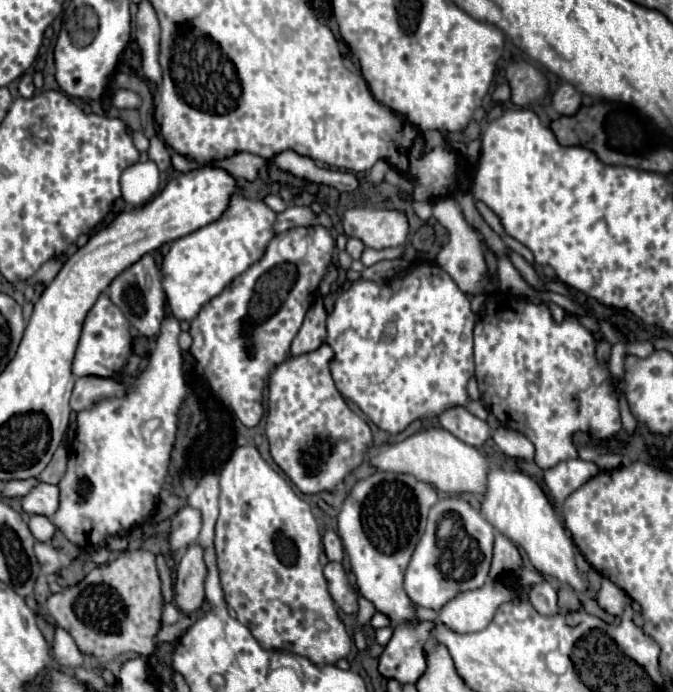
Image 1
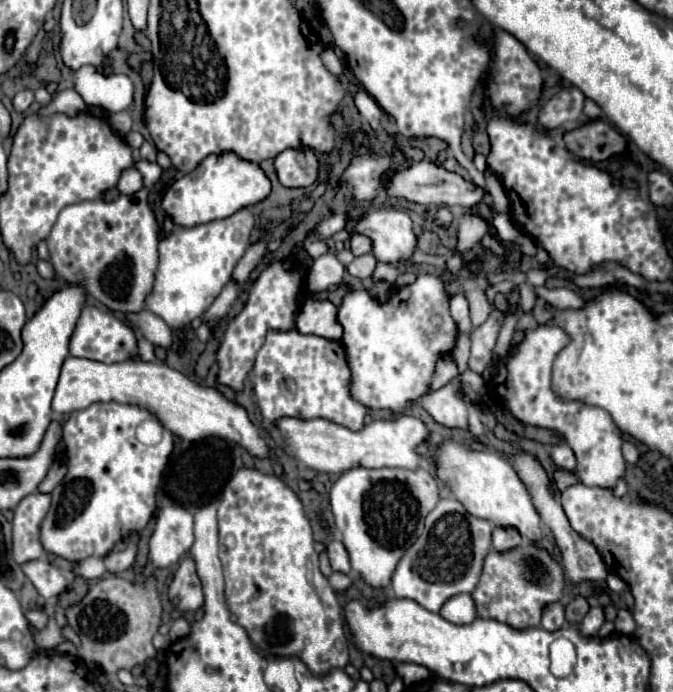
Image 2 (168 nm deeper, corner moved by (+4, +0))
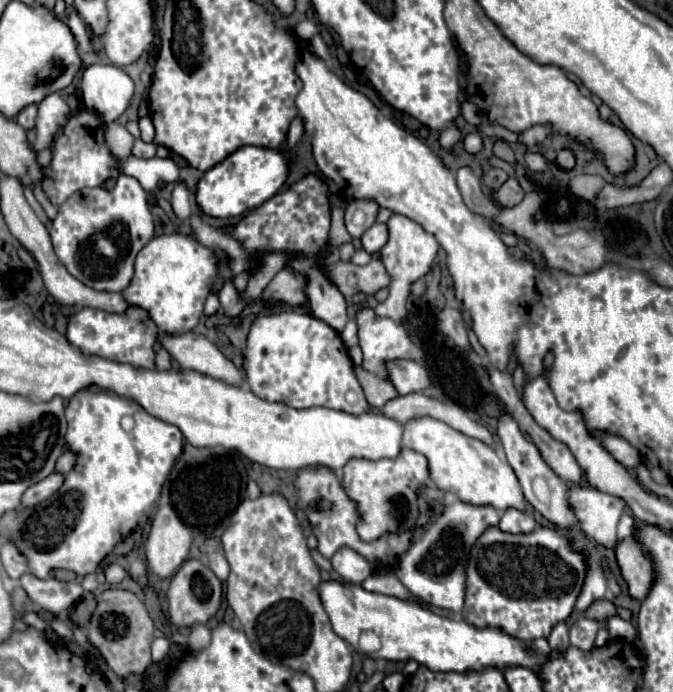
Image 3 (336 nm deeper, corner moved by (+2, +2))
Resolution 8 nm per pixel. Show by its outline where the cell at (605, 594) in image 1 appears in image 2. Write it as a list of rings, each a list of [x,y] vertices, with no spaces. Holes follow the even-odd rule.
[[[600,605],[590,607],[588,615],[582,619],[582,631],[586,631],[586,635],[596,635],[602,623],[604,623],[604,609]]]

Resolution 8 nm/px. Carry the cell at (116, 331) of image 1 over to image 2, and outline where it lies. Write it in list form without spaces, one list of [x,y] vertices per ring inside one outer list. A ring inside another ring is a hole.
[[[86,305],[82,309],[82,315],[80,315],[78,323],[76,323],[76,331],[70,339],[70,355],[100,361],[100,363],[126,361],[132,355],[136,355],[136,337],[134,337],[134,331],[128,329],[110,311],[104,311],[96,305]]]

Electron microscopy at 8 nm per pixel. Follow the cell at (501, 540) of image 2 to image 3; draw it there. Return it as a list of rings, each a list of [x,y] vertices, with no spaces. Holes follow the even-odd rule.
[[[506,509],[498,523],[498,527],[506,533],[530,533],[536,529],[536,525],[536,519],[528,511],[518,509]]]

